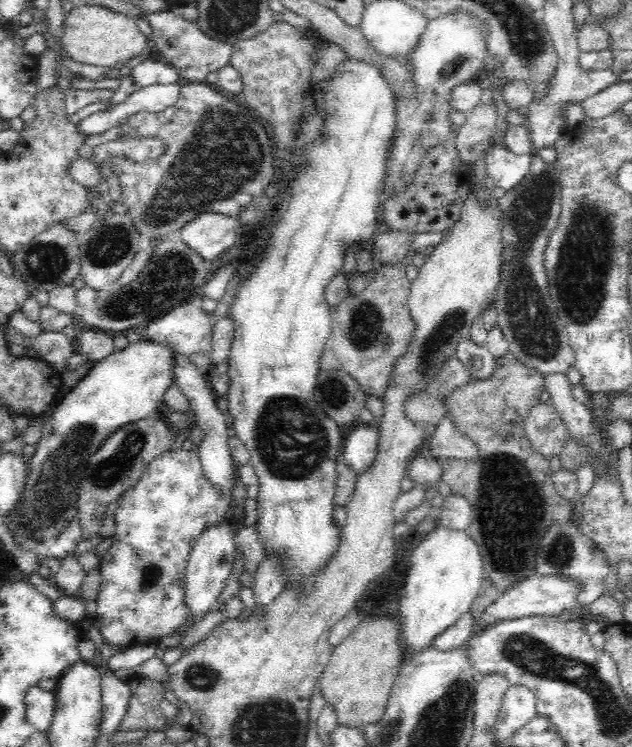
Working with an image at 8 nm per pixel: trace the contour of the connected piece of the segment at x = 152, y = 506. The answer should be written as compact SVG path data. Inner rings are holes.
M186 450L169 451L158 456L118 502L119 507L113 515L116 534L98 566L101 570L100 590L95 598L96 612L89 623L100 631L105 644L126 647L157 644L159 639L176 632L186 623L188 607L184 580L191 548L206 528L227 519L231 513L230 503L204 476L199 455Z

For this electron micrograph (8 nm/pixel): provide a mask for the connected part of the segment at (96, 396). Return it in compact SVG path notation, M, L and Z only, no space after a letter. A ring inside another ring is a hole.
M140 340L129 344L123 349L115 350L110 356L94 362L78 384L69 391L64 398L58 400L52 417L46 420L40 435L40 442L36 444L36 452L28 462L25 487L19 506L20 515L24 517L24 531L31 538L39 542L53 540L60 535L69 523L77 518L78 484L83 474L83 466L109 438L110 434L122 428L123 425L143 420L151 416L156 417L162 411L163 397L174 386L173 349L164 344L148 340Z

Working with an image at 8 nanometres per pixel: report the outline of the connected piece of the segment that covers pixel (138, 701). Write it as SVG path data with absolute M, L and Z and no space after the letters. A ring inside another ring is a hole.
M134 674L126 680L130 698L119 730L165 731L170 725L161 713L160 700L164 698L162 683Z

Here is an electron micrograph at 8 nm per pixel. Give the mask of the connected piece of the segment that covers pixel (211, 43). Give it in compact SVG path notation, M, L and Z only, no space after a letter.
M172 9L156 13L144 12L143 17L152 28L151 53L164 62L174 65L182 82L204 83L210 72L220 70L229 64L233 52L232 45L223 44L205 36L196 23L174 14Z

